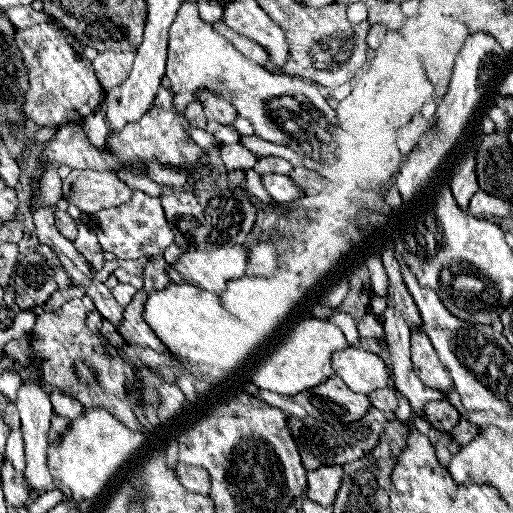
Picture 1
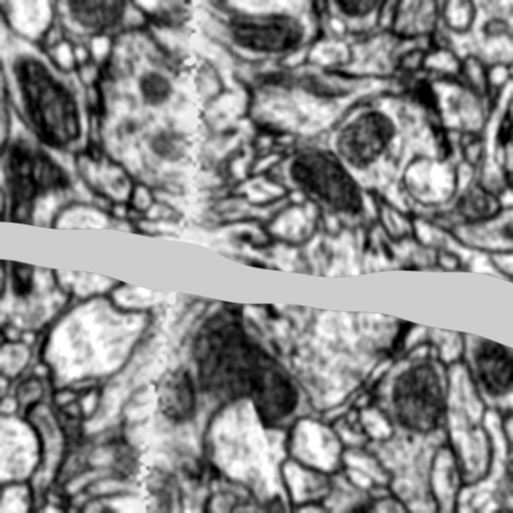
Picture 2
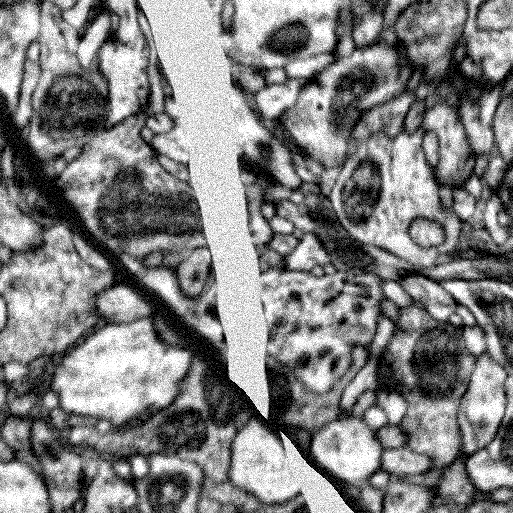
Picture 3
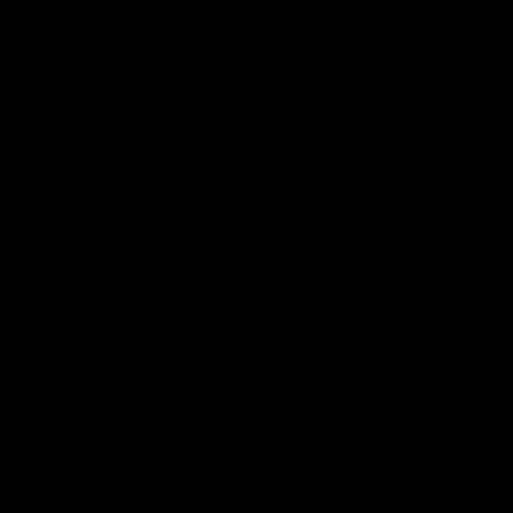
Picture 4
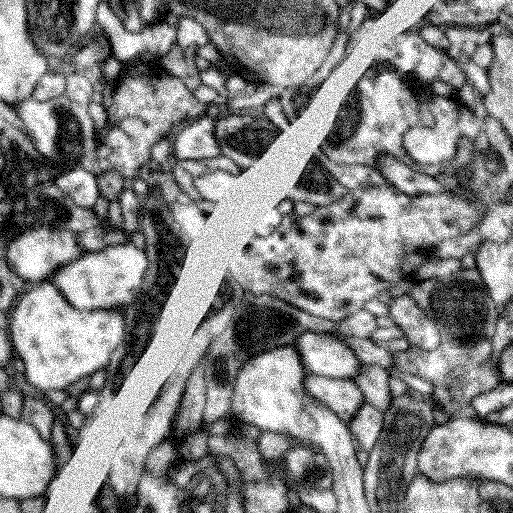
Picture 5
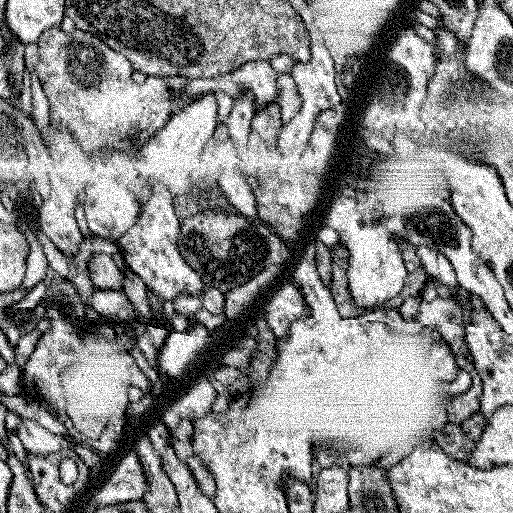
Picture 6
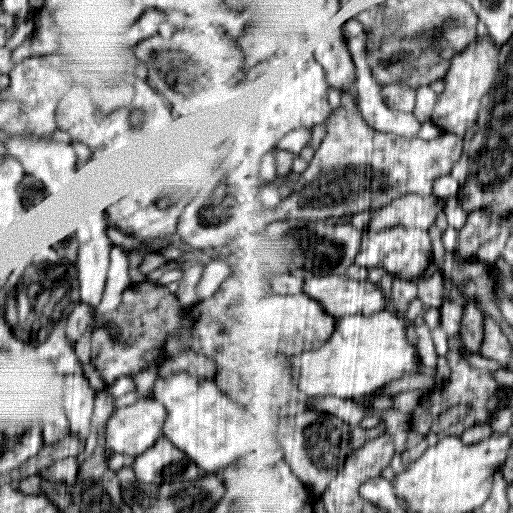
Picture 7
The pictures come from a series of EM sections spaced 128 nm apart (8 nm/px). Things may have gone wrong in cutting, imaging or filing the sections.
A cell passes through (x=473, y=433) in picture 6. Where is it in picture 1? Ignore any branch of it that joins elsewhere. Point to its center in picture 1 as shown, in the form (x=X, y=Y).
(x=464, y=431)

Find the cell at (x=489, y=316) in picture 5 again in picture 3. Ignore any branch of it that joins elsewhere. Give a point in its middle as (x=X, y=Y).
(x=424, y=357)

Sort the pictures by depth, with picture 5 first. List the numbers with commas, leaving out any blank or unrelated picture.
5, 2, 3, 7, 1, 6

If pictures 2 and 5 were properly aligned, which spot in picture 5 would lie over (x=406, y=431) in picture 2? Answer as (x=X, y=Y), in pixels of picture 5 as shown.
(x=450, y=337)

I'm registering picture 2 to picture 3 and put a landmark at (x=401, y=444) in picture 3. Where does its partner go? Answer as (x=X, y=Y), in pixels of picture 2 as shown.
(x=389, y=460)

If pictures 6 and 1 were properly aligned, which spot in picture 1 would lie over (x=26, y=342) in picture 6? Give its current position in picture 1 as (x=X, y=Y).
(x=37, y=298)

